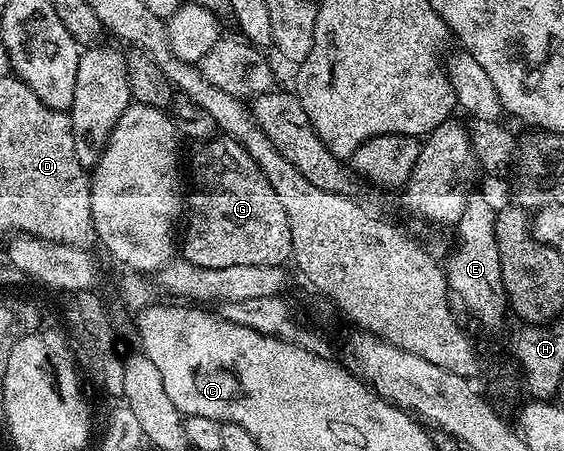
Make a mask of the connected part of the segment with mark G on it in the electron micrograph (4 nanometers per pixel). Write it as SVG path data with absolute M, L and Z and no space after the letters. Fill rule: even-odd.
M215 135L214 139L197 145L190 160L190 172L194 175L194 193L188 196L188 215L185 217L186 241L181 241L181 255L188 262L205 268L220 266L276 266L285 265L291 259L292 230L288 226L288 214L276 198L276 190L268 182L248 150L233 137Z

